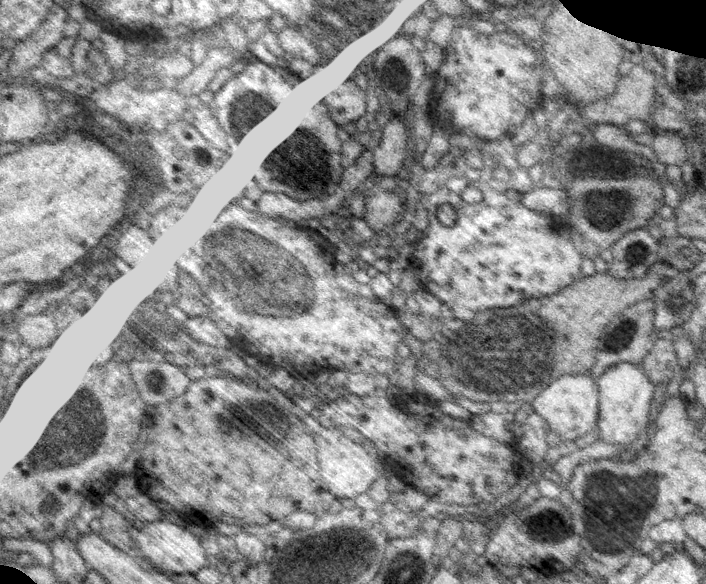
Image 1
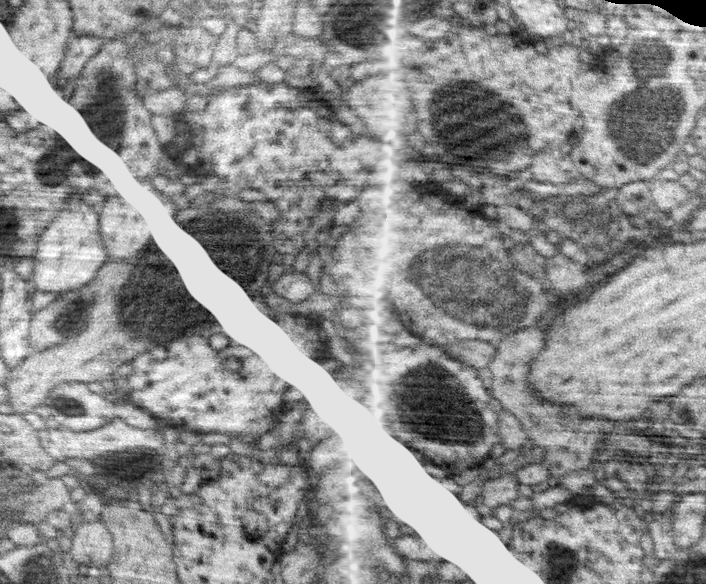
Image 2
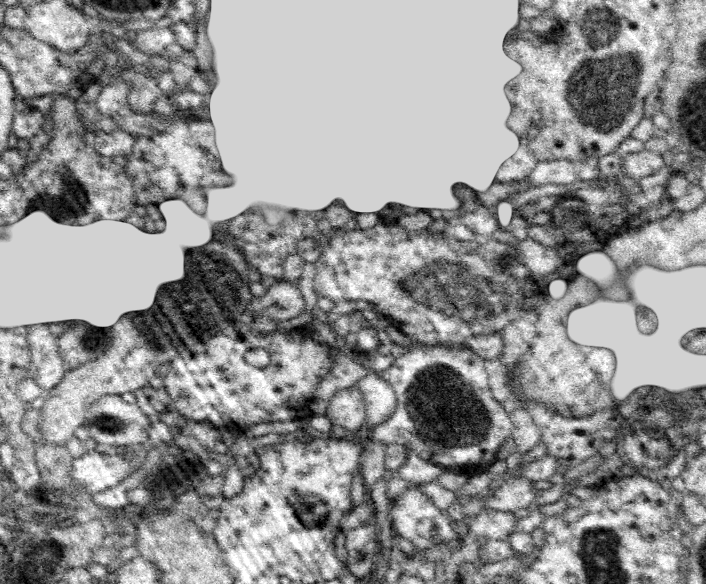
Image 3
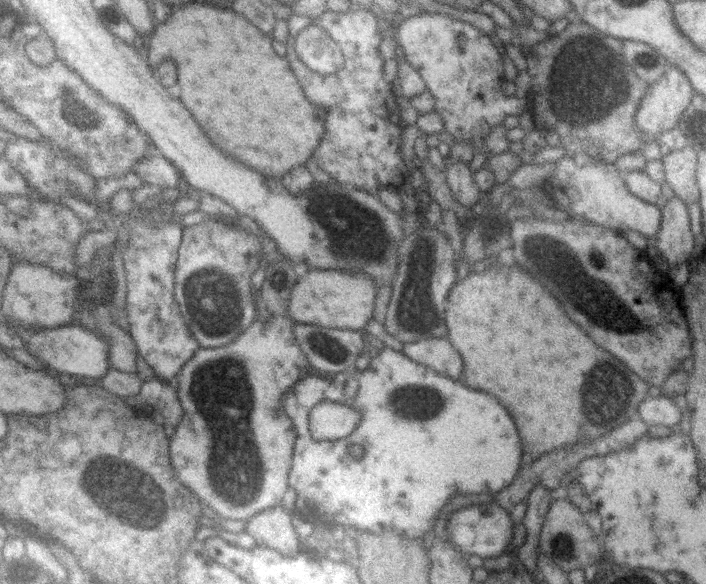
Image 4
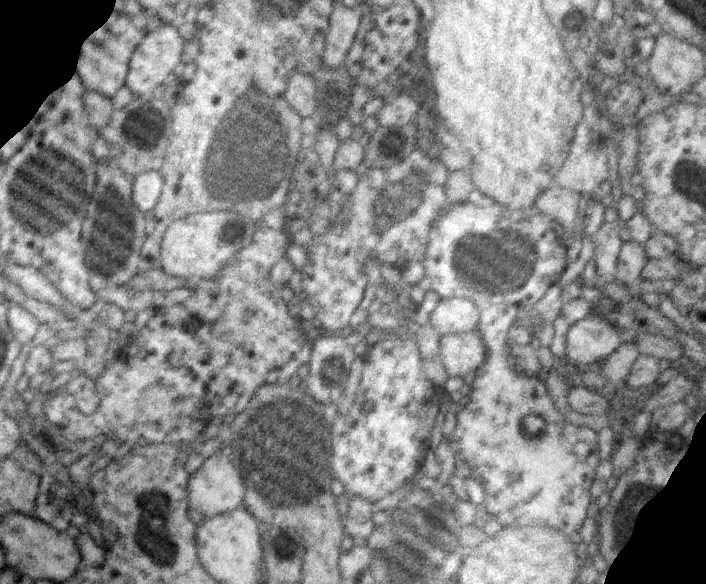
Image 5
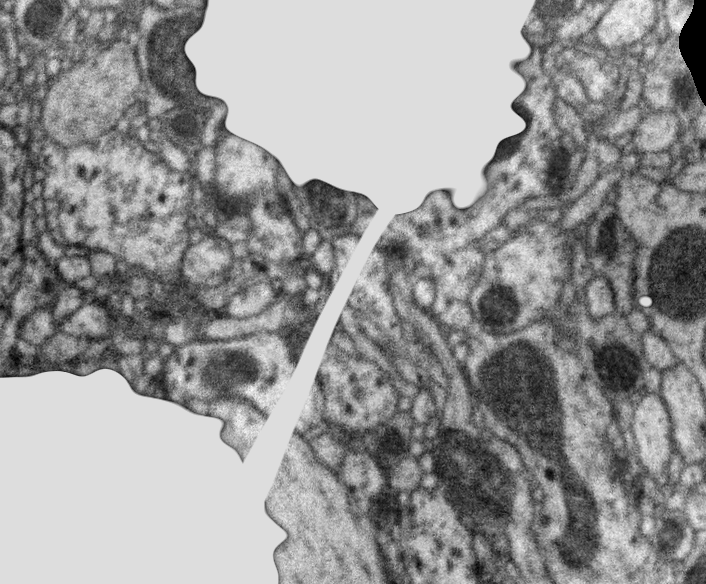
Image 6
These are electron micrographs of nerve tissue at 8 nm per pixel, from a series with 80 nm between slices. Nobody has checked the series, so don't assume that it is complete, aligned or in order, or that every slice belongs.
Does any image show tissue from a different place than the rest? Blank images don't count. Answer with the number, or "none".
4

